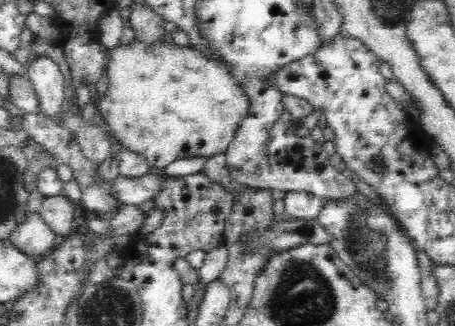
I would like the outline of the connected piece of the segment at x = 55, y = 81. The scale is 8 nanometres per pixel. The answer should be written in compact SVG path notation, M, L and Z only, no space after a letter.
M45 54L38 55L25 70L42 110L42 114L61 122L61 104L65 98L65 78L59 66Z

